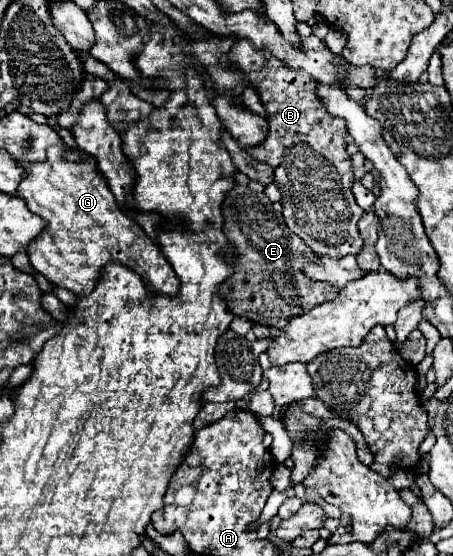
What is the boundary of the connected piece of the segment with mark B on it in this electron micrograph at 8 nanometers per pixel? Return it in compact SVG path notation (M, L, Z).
M239 39L233 43L229 59L251 79L269 113L267 139L255 149L247 149L247 153L273 167L275 185L283 193L281 203L287 227L319 255L357 255L363 249L363 239L357 229L363 209L351 193L355 177L345 143L345 121L331 117L323 109L311 77L301 71L291 71L283 61L273 59L267 49L255 49L251 41Z

